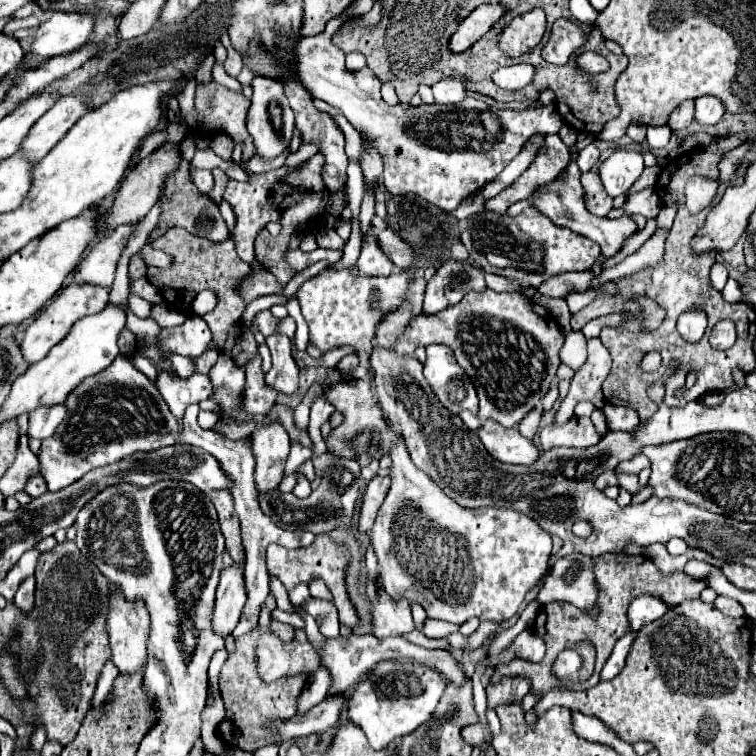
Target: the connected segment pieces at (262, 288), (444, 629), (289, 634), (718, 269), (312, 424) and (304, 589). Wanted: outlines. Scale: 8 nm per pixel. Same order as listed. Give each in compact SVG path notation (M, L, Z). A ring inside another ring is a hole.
M252 270L252 278L248 282L242 282L242 298L246 298L248 302L252 302L258 296L266 296L266 294L280 294L284 290L284 284L278 284L278 280L262 270Z
M424 620L424 628L422 632L430 638L444 638L446 634L450 632L456 632L458 628L454 624L448 624L448 622L438 622L438 620Z
M272 620L272 622L270 622L270 628L276 630L276 634L278 634L284 642L286 642L286 640L288 640L288 642L294 640L294 632L296 632L296 630L294 630L290 624L282 624L282 622L278 622L278 620Z
M714 264L714 266L712 266L712 272L710 272L710 280L712 280L712 286L714 286L716 290L722 290L724 284L726 284L726 280L728 280L728 270L726 270L726 266L724 266L724 264Z
M326 392L319 396L310 410L308 432L313 442L313 454L322 455L326 452L326 443L321 435L321 426L330 421L335 408L326 400Z
M296 586L296 588L292 588L292 590L288 591L288 596L292 604L299 606L311 595L308 586Z

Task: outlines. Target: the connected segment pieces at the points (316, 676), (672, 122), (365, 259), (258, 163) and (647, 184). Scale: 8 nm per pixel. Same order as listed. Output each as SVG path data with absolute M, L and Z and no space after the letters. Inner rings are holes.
M320 666L306 682L304 690L302 690L302 696L298 698L298 714L304 714L306 710L310 710L312 706L316 706L318 702L322 702L324 694L328 692L332 684L332 676L330 672L326 670L326 666Z
M682 102L682 106L678 106L678 110L674 110L670 114L668 126L672 128L672 132L680 132L686 130L694 120L694 102Z
M372 228L368 232L368 238L364 242L364 248L360 252L360 258L354 264L354 270L358 274L370 274L370 276L388 276L392 272L394 264L386 258L386 254L378 248L378 242L372 234Z
M286 148L280 156L272 158L272 160L264 160L262 156L254 156L252 160L248 160L246 168L254 170L256 174L258 174L258 172L270 172L270 170L276 170L276 168L284 166L284 162L286 162L286 156L288 156L288 154L290 154L290 148Z
M658 166L645 167L640 178L633 184L633 186L625 193L626 198L629 198L637 191L645 188L654 188L657 184L661 169Z

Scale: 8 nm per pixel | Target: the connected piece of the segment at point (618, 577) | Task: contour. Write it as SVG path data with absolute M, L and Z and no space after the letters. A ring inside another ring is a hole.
M600 554L596 558L592 558L594 562L594 576L596 576L596 586L598 586L598 616L590 616L586 612L570 604L564 604L564 602L554 602L554 604L548 604L548 606L542 606L538 616L536 616L536 622L534 622L534 634L538 634L544 642L546 642L546 656L542 662L534 664L534 662L524 662L524 660L514 660L506 666L498 666L494 676L490 678L490 682L498 682L502 676L528 676L532 680L532 688L546 694L548 690L554 688L566 687L566 684L562 684L557 679L550 679L550 666L554 664L556 656L564 650L564 648L572 648L576 642L580 640L592 640L592 644L596 646L596 670L592 674L590 680L582 682L582 684L568 684L568 688L574 688L574 690L586 690L586 688L592 688L598 684L600 680L600 670L606 662L606 658L610 656L612 648L614 648L614 642L626 634L630 630L630 624L626 620L626 610L628 610L628 604L640 596L640 594L654 594L658 598L662 598L666 604L672 604L672 606L678 606L680 602L686 602L686 600L694 600L694 598L700 598L700 592L704 588L708 588L708 580L696 580L696 578L690 578L688 574L684 572L674 572L672 576L664 576L650 558L646 556L616 556L616 554Z

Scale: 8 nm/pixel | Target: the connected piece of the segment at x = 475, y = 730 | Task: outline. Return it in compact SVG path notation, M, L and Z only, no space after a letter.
M474 724L474 726L466 726L466 728L462 730L461 735L466 738L468 744L480 746L482 742L486 742L486 740L492 738L492 730L490 730L490 726L486 726L486 724Z

